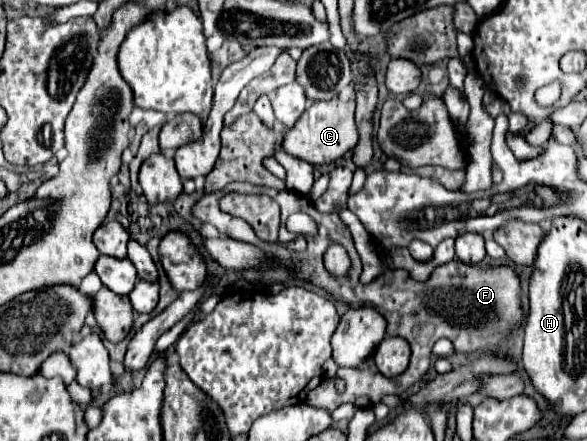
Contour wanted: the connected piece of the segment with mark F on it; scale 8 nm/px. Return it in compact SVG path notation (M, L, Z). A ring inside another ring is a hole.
M232 182L222 190L204 194L194 206L192 206L192 216L198 218L200 222L212 224L218 230L222 230L228 236L236 236L238 240L246 240L250 244L260 244L260 248L270 248L270 252L274 252L274 256L288 256L290 250L282 248L284 244L284 232L290 232L286 228L286 218L294 212L306 212L316 224L318 224L318 234L308 236L308 250L304 252L306 260L310 260L310 268L306 268L306 272L296 272L302 278L308 278L312 284L322 286L330 296L334 296L334 300L342 300L352 308L360 308L360 306L374 306L386 320L388 320L388 336L402 336L410 348L412 348L412 358L410 358L410 366L406 372L402 372L400 376L394 378L386 378L380 372L370 372L370 370L360 370L360 368L340 368L338 370L338 378L344 380L346 388L344 392L336 390L336 380L334 378L326 378L318 388L314 388L312 392L308 392L306 402L314 408L322 408L326 412L334 412L340 404L350 402L356 408L370 408L372 404L380 402L380 398L384 394L402 394L406 392L416 380L420 380L426 370L430 368L432 360L432 346L436 340L440 338L448 338L454 346L462 346L462 352L476 352L476 350L488 350L488 348L496 348L502 340L508 338L508 328L514 330L520 326L522 322L522 304L520 304L520 280L518 276L510 270L510 268L492 268L492 270L482 270L482 268L474 268L474 266L466 266L458 260L452 260L440 268L436 268L432 272L432 276L426 282L416 282L408 276L406 270L388 270L384 272L380 278L376 278L372 284L364 286L358 278L358 254L354 248L354 240L352 234L348 230L348 226L338 218L338 214L322 214L314 208L314 204L310 202L308 196L304 194L296 194L290 190L276 190L276 188L264 188L264 186L254 186L248 182ZM226 192L242 192L242 194L268 194L270 198L274 198L280 208L282 208L282 226L280 226L280 244L268 244L264 240L260 240L252 226L242 220L242 218L234 218L230 214L224 214L218 206L220 198ZM336 242L342 244L350 256L350 270L344 276L334 276L324 268L324 254L328 250L328 246Z

